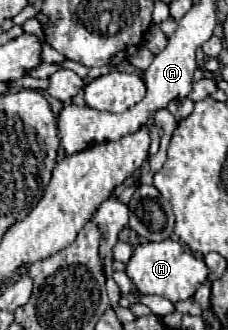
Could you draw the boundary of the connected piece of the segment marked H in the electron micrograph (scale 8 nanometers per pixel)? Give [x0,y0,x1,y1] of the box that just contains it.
[127,239,209,303]

